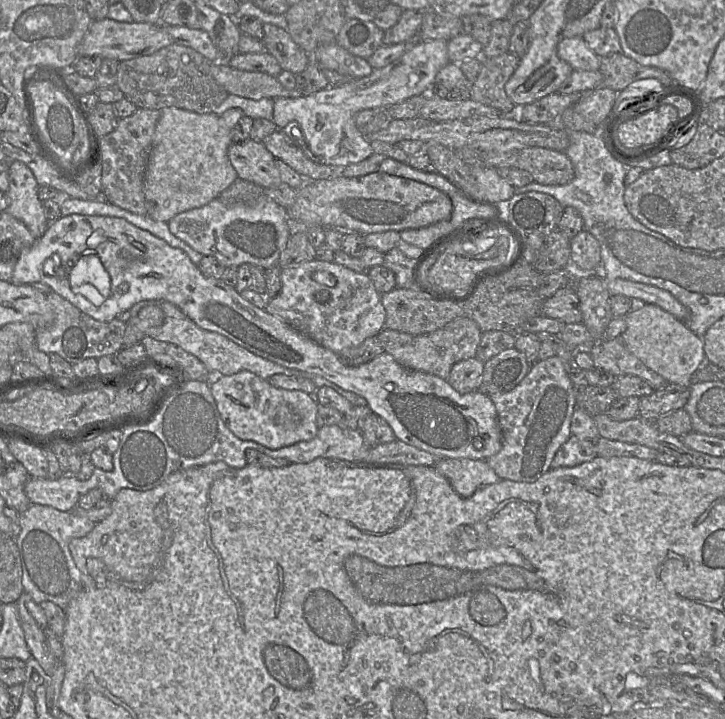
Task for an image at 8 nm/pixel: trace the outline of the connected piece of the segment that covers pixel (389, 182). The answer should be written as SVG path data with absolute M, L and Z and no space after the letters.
M378 171L360 177L336 176L306 181L297 190L297 197L286 212L290 219L307 226L341 226L348 233L368 235L430 226L447 220L452 210L452 202L444 192L412 179Z

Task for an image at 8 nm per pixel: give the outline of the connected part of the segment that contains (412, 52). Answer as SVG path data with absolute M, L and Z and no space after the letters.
M418 40L398 59L392 61L385 67L373 69L363 78L355 79L352 82L330 89L323 89L309 96L302 97L279 97L274 99L273 122L279 129L289 129L289 123L298 123L303 137L308 143L312 153L321 159L326 165L348 166L358 163L374 151L371 142L361 133L355 122L355 115L364 109L388 108L389 106L402 102L410 97L420 94L428 94L435 83L435 77L439 70L450 62L448 57L448 40Z

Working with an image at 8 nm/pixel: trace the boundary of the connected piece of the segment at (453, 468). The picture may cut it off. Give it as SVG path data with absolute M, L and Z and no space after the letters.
M446 458L439 460L433 467L463 498L469 498L480 488L501 481L485 460Z

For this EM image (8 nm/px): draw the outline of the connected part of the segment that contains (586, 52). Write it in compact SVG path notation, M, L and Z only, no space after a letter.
M583 37L564 38L558 44L558 56L574 70L599 70L600 57L587 45Z

